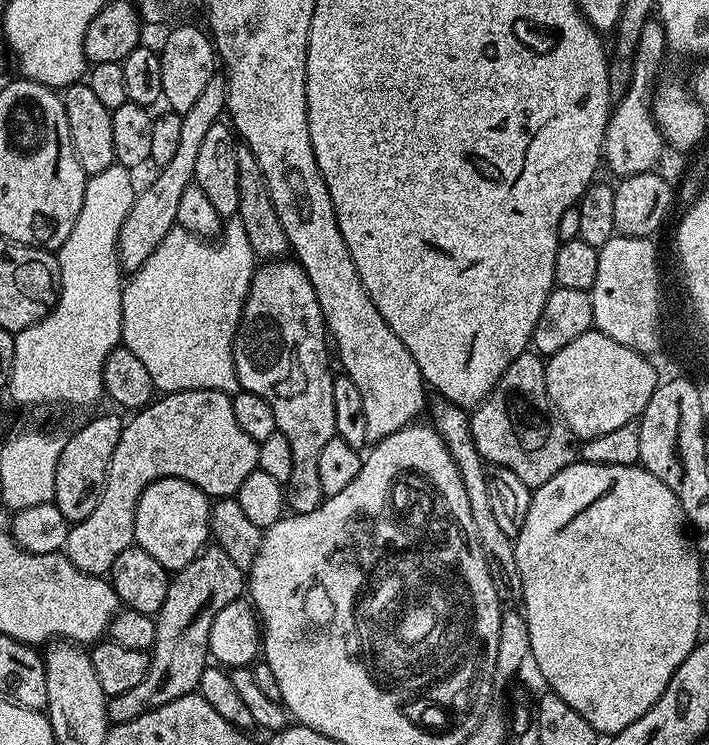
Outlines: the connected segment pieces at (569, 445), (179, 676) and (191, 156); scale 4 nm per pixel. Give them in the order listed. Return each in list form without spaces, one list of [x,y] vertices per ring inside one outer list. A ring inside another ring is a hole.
[[[535,351],[522,353],[502,374],[502,378],[494,386],[494,390],[471,413],[474,446],[478,446],[478,454],[489,465],[505,468],[518,478],[522,478],[529,490],[541,488],[554,474],[566,470],[566,466],[577,463],[578,438],[566,426],[556,407],[550,402],[550,394],[546,390],[545,361]]]
[[[215,546],[205,547],[204,551],[194,558],[194,562],[186,565],[181,572],[175,573],[168,581],[166,602],[162,602],[158,613],[159,619],[168,620],[168,624],[161,623],[156,629],[156,642],[150,652],[146,678],[142,678],[142,682],[138,682],[134,690],[126,690],[126,694],[118,694],[108,700],[109,721],[112,724],[130,722],[158,706],[166,706],[166,702],[174,702],[174,698],[193,695],[199,689],[204,669],[210,664],[208,650],[210,626],[214,626],[214,618],[218,618],[218,610],[222,610],[222,606],[230,606],[230,602],[241,599],[245,592],[245,569],[234,566],[234,562],[230,562],[230,554]]]
[[[217,74],[210,78],[210,82],[206,82],[206,90],[202,90],[198,102],[194,102],[194,106],[190,106],[190,110],[183,113],[182,131],[174,158],[170,158],[170,162],[166,162],[157,171],[160,173],[153,178],[152,185],[145,192],[143,189],[137,195],[130,214],[126,214],[126,222],[122,222],[122,230],[118,234],[116,243],[116,253],[120,256],[120,266],[125,273],[131,274],[138,271],[146,262],[146,258],[154,254],[158,242],[162,242],[162,238],[166,238],[168,231],[177,227],[178,202],[182,199],[182,192],[193,183],[194,162],[198,162],[198,149],[206,139],[210,126],[217,124],[225,115],[227,106],[228,81],[223,75]]]

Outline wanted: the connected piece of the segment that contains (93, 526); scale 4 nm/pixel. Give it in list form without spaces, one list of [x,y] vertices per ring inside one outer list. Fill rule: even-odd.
[[[186,390],[170,392],[153,399],[147,407],[141,408],[124,425],[118,446],[114,446],[114,454],[110,458],[110,466],[106,474],[106,482],[102,490],[102,498],[98,498],[98,506],[86,518],[75,521],[68,529],[68,537],[62,549],[63,555],[79,572],[91,576],[104,576],[111,573],[114,558],[122,554],[122,550],[134,544],[134,514],[138,506],[138,498],[146,486],[163,476],[177,476],[183,480],[191,480],[209,498],[232,498],[236,491],[250,478],[250,474],[258,468],[259,443],[238,426],[234,418],[232,396],[218,390]]]

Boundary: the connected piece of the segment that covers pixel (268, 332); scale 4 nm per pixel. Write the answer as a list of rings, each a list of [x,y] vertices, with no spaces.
[[[278,258],[257,269],[232,343],[232,357],[241,389],[250,394],[258,394],[258,398],[266,398],[266,402],[270,402],[270,410],[274,410],[276,431],[284,435],[286,442],[290,442],[294,466],[286,485],[286,504],[293,513],[297,513],[314,510],[325,499],[322,481],[318,478],[318,458],[326,442],[336,436],[336,427],[332,389],[334,372],[328,369],[330,337],[324,315],[318,306],[318,294],[314,294],[313,283],[304,268],[297,261],[289,260]]]

